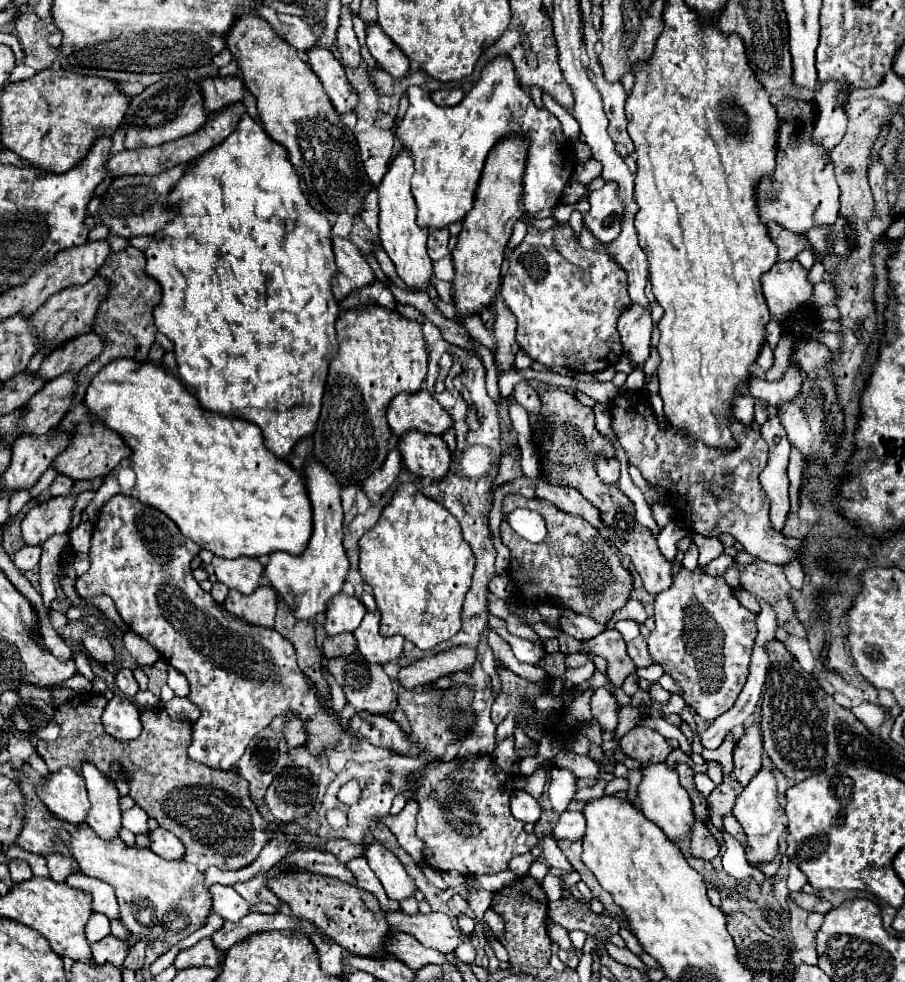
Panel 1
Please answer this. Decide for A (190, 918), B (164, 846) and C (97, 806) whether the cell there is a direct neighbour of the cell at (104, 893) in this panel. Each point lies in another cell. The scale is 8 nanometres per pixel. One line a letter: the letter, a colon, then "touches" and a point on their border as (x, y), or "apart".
A: touches (109, 885)
B: apart
C: apart

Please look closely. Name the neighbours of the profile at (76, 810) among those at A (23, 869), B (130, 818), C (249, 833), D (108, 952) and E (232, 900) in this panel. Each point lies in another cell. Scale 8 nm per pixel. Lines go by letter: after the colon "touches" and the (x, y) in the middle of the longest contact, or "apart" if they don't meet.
A: apart
B: apart
C: touches (66, 766)
D: apart
E: apart

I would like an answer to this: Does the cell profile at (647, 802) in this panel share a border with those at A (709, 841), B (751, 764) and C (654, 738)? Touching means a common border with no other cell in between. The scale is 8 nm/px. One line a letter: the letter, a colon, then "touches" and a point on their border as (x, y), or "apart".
A: touches (691, 828)
B: apart
C: touches (652, 762)

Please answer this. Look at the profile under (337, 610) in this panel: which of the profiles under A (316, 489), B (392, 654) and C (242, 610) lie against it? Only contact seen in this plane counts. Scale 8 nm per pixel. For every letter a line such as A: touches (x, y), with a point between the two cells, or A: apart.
A: touches (330, 599)
B: touches (360, 623)
C: apart

